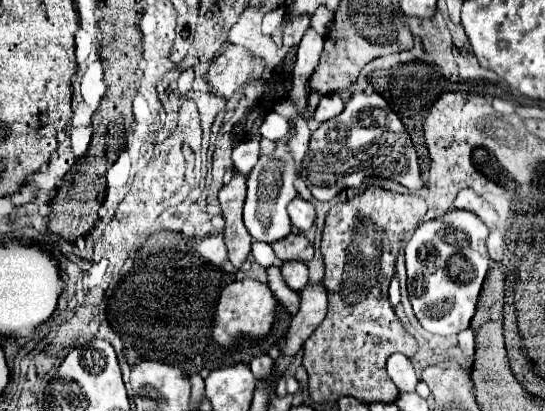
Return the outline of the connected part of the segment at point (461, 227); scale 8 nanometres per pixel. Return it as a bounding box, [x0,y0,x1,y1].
[405,210,489,336]

